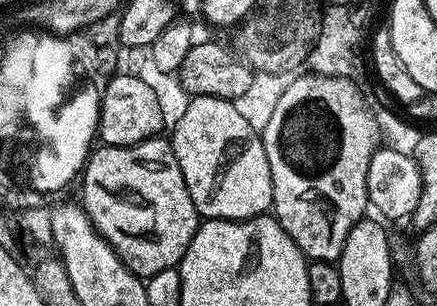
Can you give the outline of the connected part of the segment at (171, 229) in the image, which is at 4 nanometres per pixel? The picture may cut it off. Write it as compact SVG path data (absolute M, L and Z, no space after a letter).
M168 137L148 138L134 146L98 145L83 167L80 182L79 200L85 208L85 214L92 220L97 233L109 241L113 251L131 273L147 280L155 276L155 272L180 267L181 257L187 252L187 244L191 244L197 231L199 215L195 204L191 204L191 192L187 192L187 184L183 184L183 172L179 172L179 160L175 160L173 143Z

